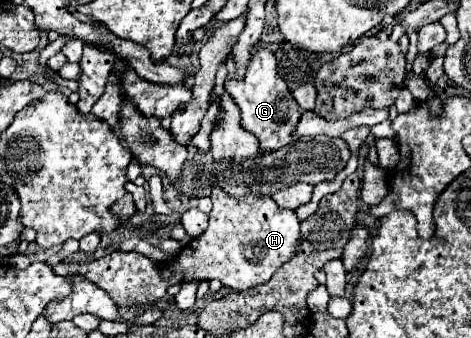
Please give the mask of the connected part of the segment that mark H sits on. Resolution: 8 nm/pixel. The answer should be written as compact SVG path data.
M212 187L210 197L214 207L208 229L200 237L192 239L186 251L180 251L180 255L170 263L154 265L154 261L148 261L140 253L114 251L90 263L60 263L54 267L54 273L60 277L82 275L84 279L104 289L114 303L138 307L142 303L162 299L170 285L186 281L218 279L234 291L248 291L256 285L268 283L274 271L278 271L278 267L288 263L298 253L300 223L294 211L284 211L272 197L252 199L252 195L246 195L242 199L234 199L220 187Z

